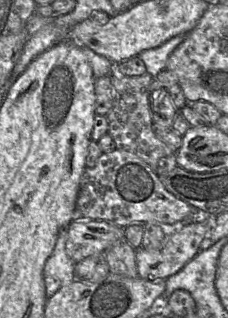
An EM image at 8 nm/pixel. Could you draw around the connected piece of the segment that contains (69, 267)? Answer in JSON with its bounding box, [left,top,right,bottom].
[43,229,75,299]

